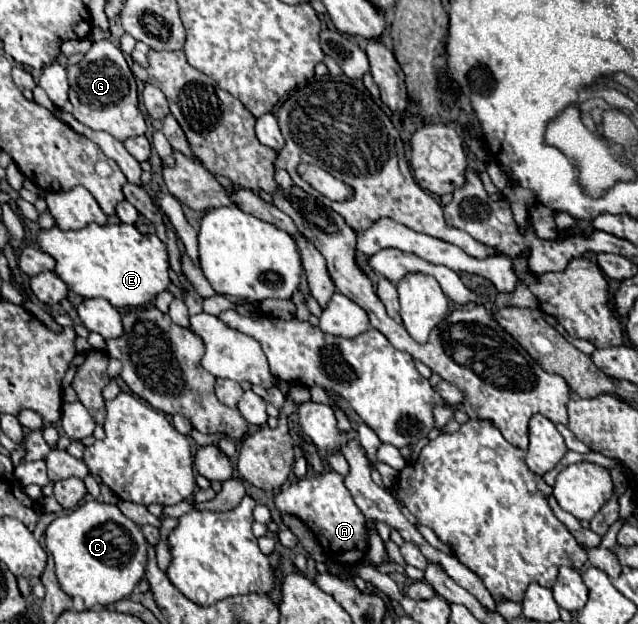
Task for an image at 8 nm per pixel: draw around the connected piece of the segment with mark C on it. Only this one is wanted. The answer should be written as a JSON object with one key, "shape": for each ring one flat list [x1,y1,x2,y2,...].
{"shape":[[85,502,77,510,55,518,45,530,45,544,55,560,55,574,65,594,83,598,85,606,109,606,127,598,145,574,147,540,141,528,113,504]]}

